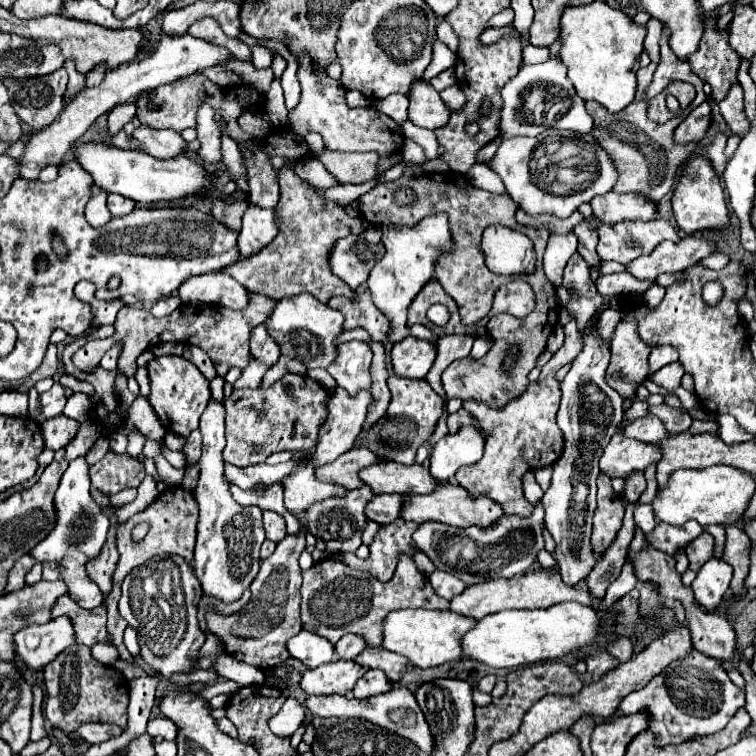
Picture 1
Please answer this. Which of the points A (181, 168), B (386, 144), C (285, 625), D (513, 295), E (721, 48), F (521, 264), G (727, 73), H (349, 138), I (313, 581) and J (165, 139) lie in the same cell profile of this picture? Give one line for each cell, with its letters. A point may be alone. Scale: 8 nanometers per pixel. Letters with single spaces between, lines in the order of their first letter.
A
B H
C
D
E G
F
I
J

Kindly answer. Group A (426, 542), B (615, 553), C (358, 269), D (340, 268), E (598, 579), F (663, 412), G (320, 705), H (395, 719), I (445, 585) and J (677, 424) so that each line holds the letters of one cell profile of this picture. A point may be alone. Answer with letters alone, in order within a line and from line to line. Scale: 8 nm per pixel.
A
B E
C D
F J
G H
I

